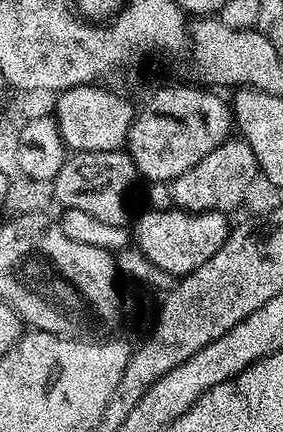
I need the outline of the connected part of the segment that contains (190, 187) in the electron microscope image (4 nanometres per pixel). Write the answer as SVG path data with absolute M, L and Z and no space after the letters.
M231 138L223 142L216 150L212 150L212 154L206 155L200 162L196 162L196 166L192 166L192 170L180 174L180 178L172 181L173 203L183 212L225 212L230 214L233 213L233 208L241 206L246 191L254 184L254 176L258 175L258 163L256 154L252 154L252 146L248 146L248 142L241 138Z

